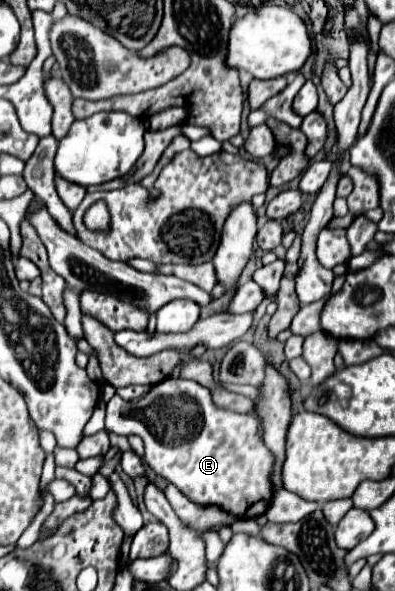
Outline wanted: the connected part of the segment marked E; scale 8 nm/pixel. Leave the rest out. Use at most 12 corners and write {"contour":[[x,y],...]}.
{"contour":[[196,381],[114,395],[106,427],[196,505],[272,501],[258,419]]}

